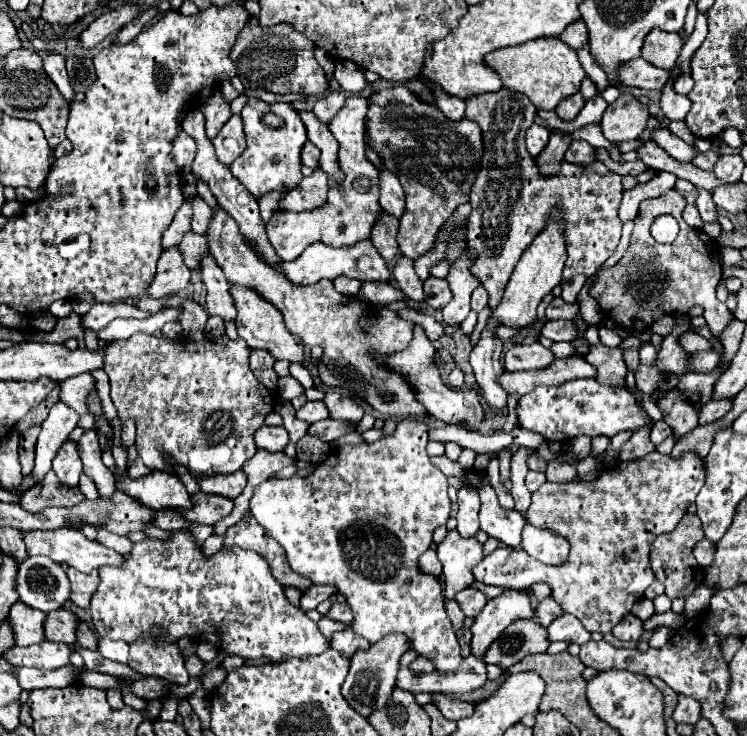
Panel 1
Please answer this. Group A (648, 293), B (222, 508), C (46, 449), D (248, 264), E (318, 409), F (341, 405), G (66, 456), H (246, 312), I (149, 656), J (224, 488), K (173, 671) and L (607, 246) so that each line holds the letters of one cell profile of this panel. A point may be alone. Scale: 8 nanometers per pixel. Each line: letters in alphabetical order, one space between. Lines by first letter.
A
B
C
D
E
F
G
H
I K
J
L

